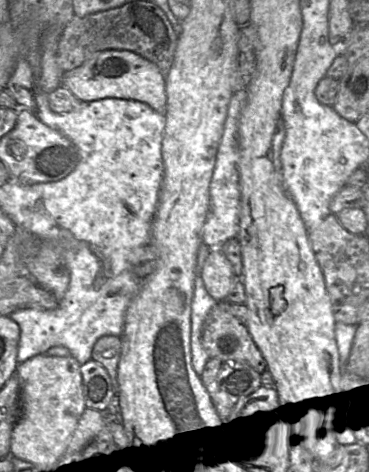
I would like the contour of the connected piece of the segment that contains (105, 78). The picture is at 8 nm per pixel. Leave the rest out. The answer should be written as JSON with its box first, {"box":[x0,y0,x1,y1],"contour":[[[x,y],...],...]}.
{"box":[61,49,166,113],"contour":[[[109,49],[95,53],[79,67],[65,71],[61,86],[84,103],[105,98],[132,99],[148,104],[159,113],[166,110],[165,76],[154,63],[129,50]]]}

